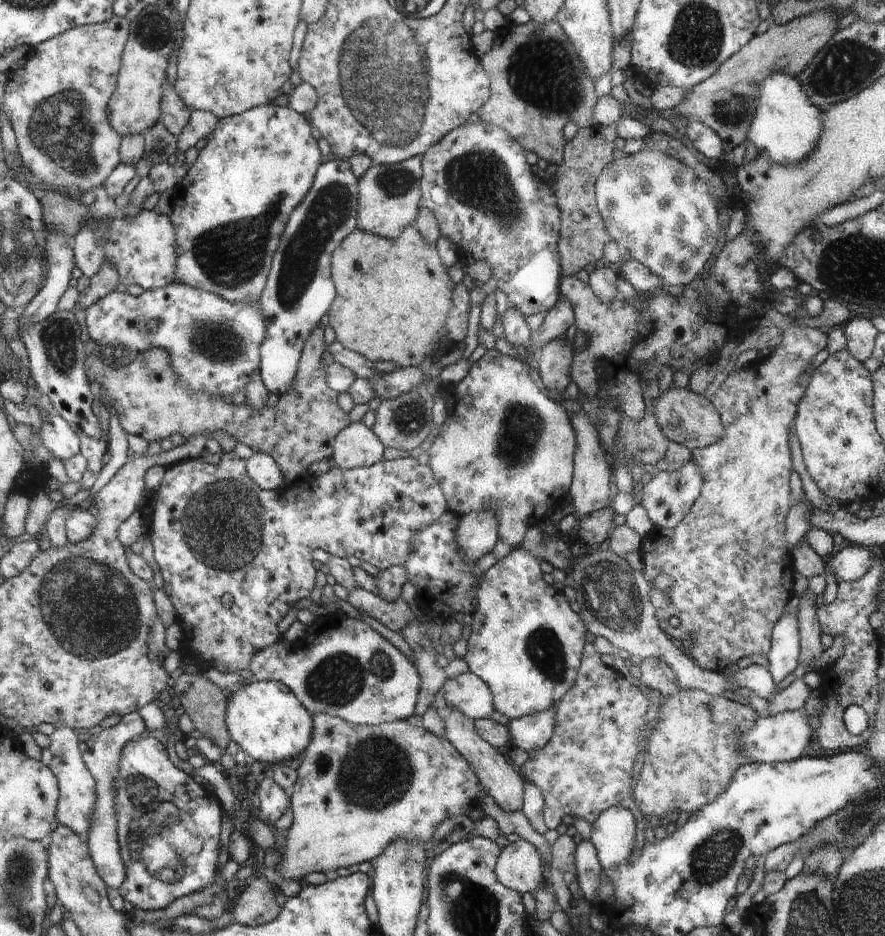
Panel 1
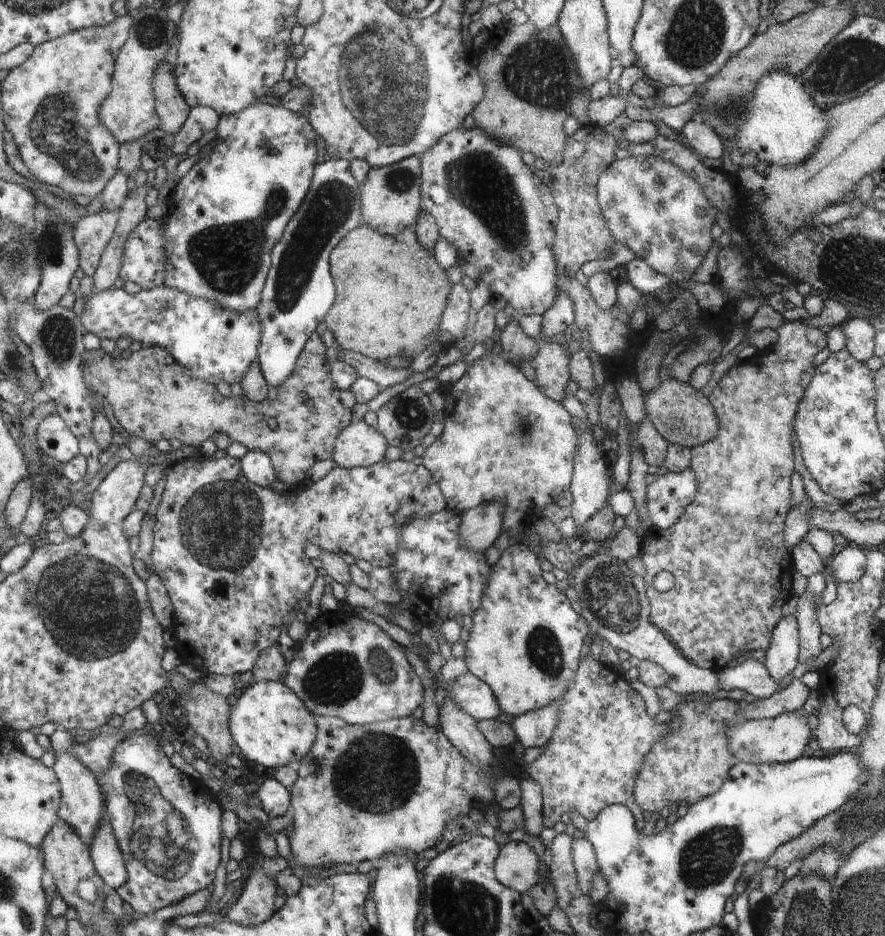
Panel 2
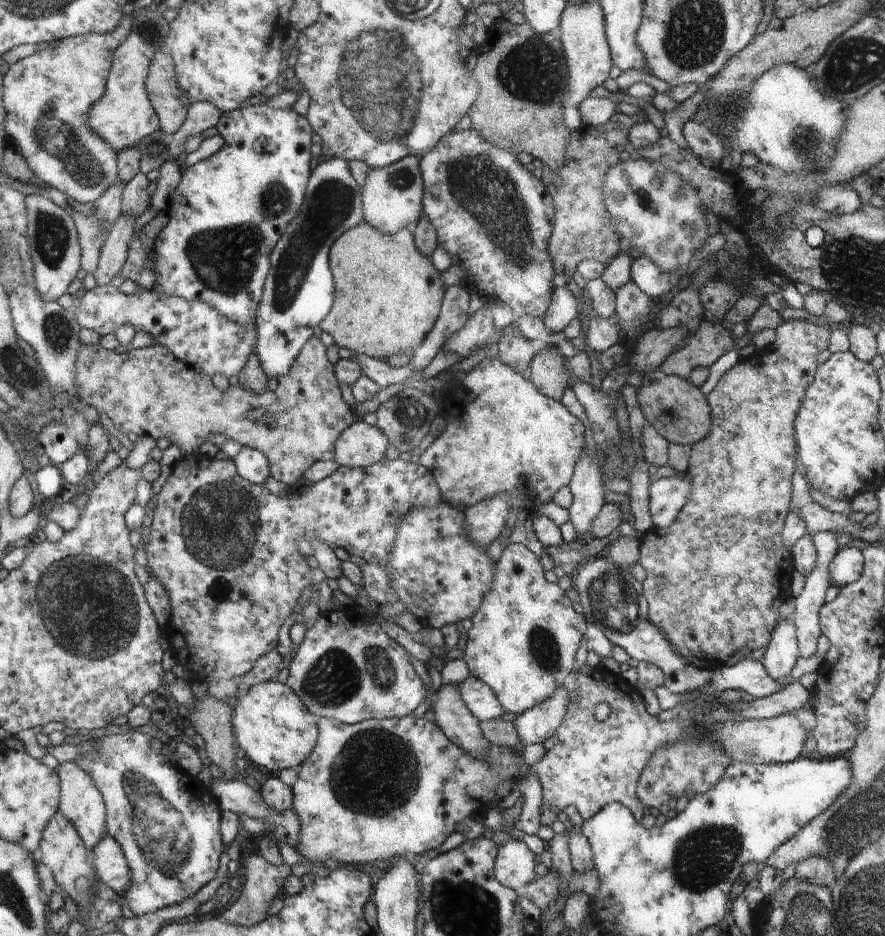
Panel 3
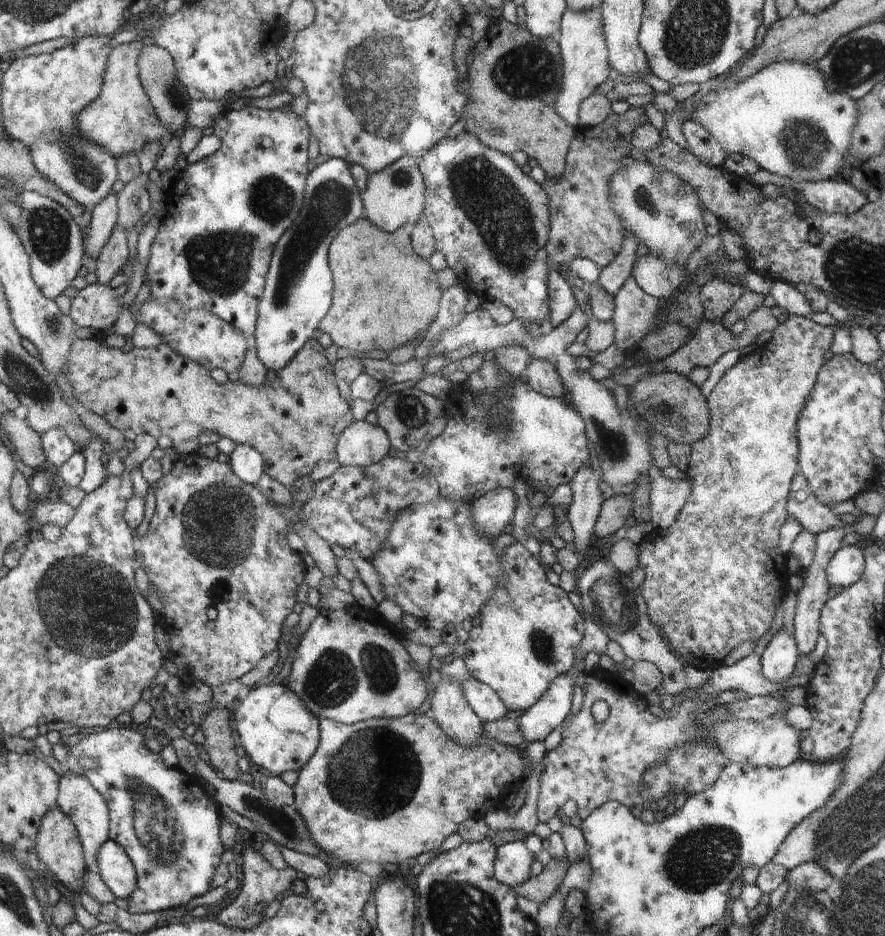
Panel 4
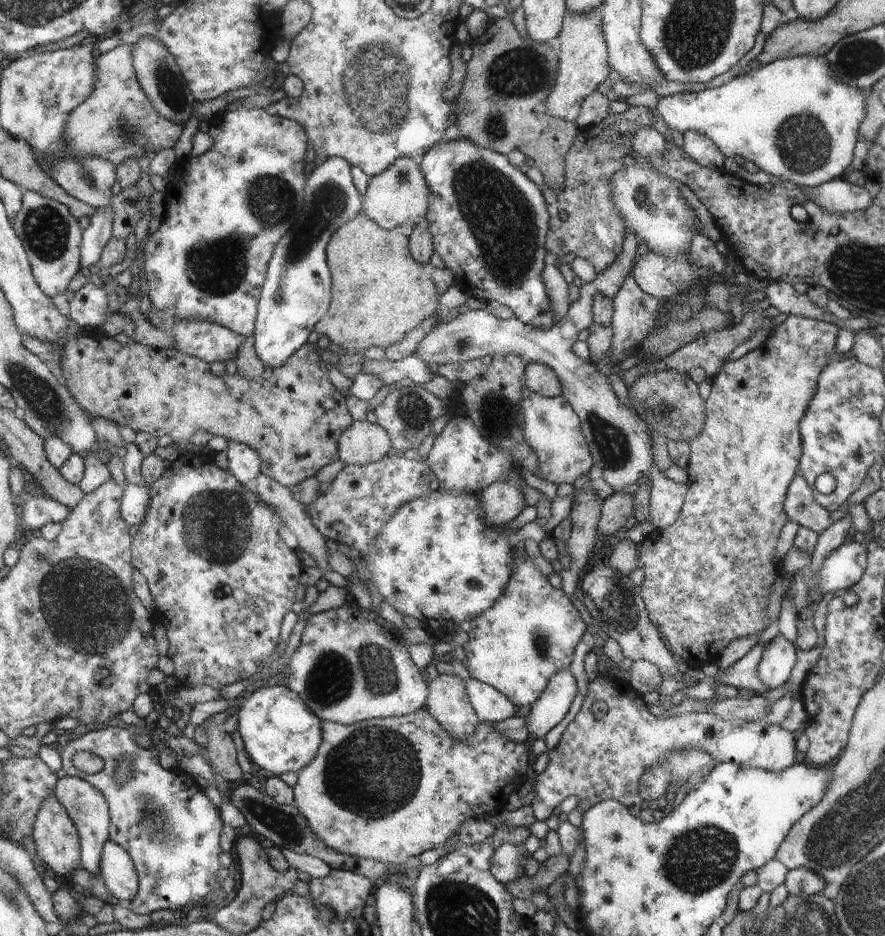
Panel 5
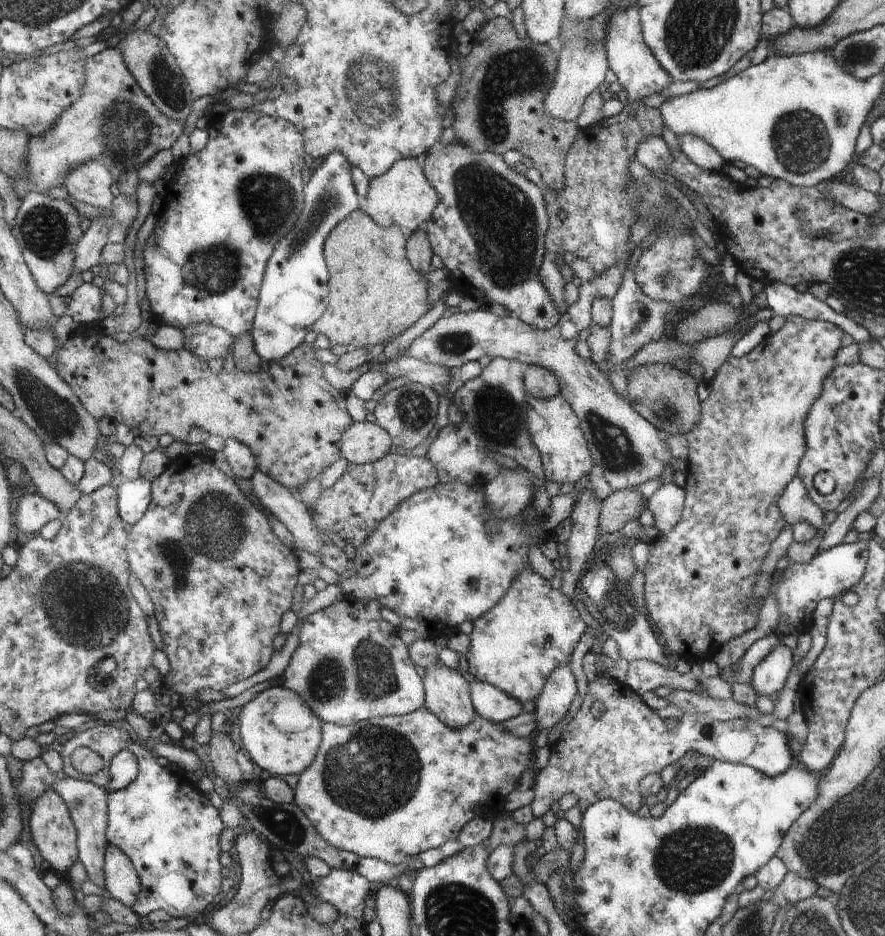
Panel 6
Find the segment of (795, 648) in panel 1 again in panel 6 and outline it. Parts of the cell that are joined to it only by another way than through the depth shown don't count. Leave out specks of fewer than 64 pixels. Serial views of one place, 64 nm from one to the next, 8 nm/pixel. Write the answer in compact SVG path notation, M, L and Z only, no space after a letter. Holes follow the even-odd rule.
M778 643L765 656L753 670L751 686L757 692L757 696L770 696L786 684L788 672L794 666L794 656L792 650L786 644Z

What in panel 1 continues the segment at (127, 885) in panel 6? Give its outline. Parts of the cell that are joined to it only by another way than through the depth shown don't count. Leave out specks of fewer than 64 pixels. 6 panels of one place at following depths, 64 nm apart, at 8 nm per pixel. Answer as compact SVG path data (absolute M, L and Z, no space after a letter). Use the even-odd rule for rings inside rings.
M141 710L124 715L121 721L108 729L96 730L94 736L81 744L82 756L87 767L98 780L98 804L94 812L94 822L90 830L89 845L98 870L102 878L110 887L122 888L128 878L128 862L126 854L122 852L122 842L119 839L118 822L118 776L120 776L120 766L124 748L128 742L140 739L142 734L149 730Z

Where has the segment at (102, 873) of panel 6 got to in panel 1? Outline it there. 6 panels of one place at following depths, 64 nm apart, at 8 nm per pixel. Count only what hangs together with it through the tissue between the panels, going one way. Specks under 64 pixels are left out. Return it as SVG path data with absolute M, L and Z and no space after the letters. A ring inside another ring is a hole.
M56 728L50 738L50 749L54 756L50 766L61 781L62 794L58 818L62 824L70 826L86 841L89 841L94 812L96 812L96 804L98 804L98 780L94 778L94 774L87 767L82 756L82 740L74 728Z

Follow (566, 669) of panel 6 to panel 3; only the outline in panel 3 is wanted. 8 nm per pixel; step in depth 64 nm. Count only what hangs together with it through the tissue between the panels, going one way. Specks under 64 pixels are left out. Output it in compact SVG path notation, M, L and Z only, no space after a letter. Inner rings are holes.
M558 687L557 691L544 703L532 707L519 714L513 722L523 745L542 744L550 736L554 736L562 724L569 703L569 691Z

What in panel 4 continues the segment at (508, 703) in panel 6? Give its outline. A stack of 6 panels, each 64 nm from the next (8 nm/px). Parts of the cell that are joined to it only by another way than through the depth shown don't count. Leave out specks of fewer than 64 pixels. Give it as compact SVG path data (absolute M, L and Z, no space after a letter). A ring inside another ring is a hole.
M472 677L462 682L462 692L465 693L470 708L477 713L482 722L503 719L510 711L497 692L486 683Z

